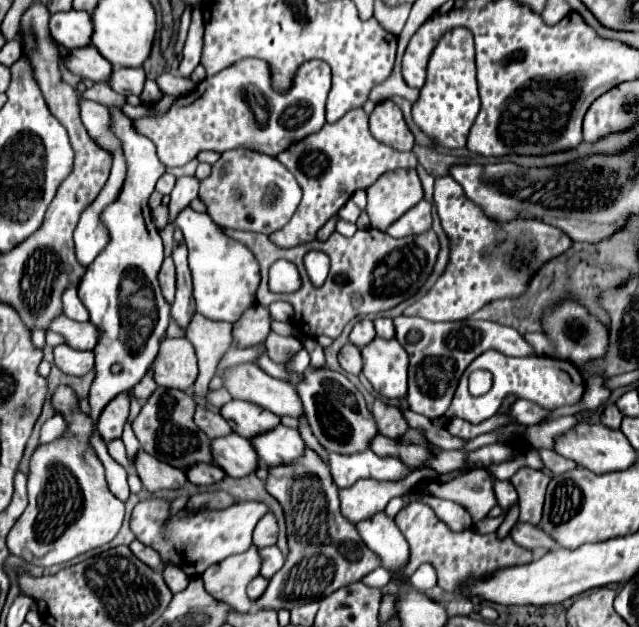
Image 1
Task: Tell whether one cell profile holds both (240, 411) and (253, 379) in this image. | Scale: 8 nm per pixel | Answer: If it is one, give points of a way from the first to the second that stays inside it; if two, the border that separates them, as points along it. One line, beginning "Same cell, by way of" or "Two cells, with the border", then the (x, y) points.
Two cells, with the border (233, 399), (253, 402), (280, 417)

